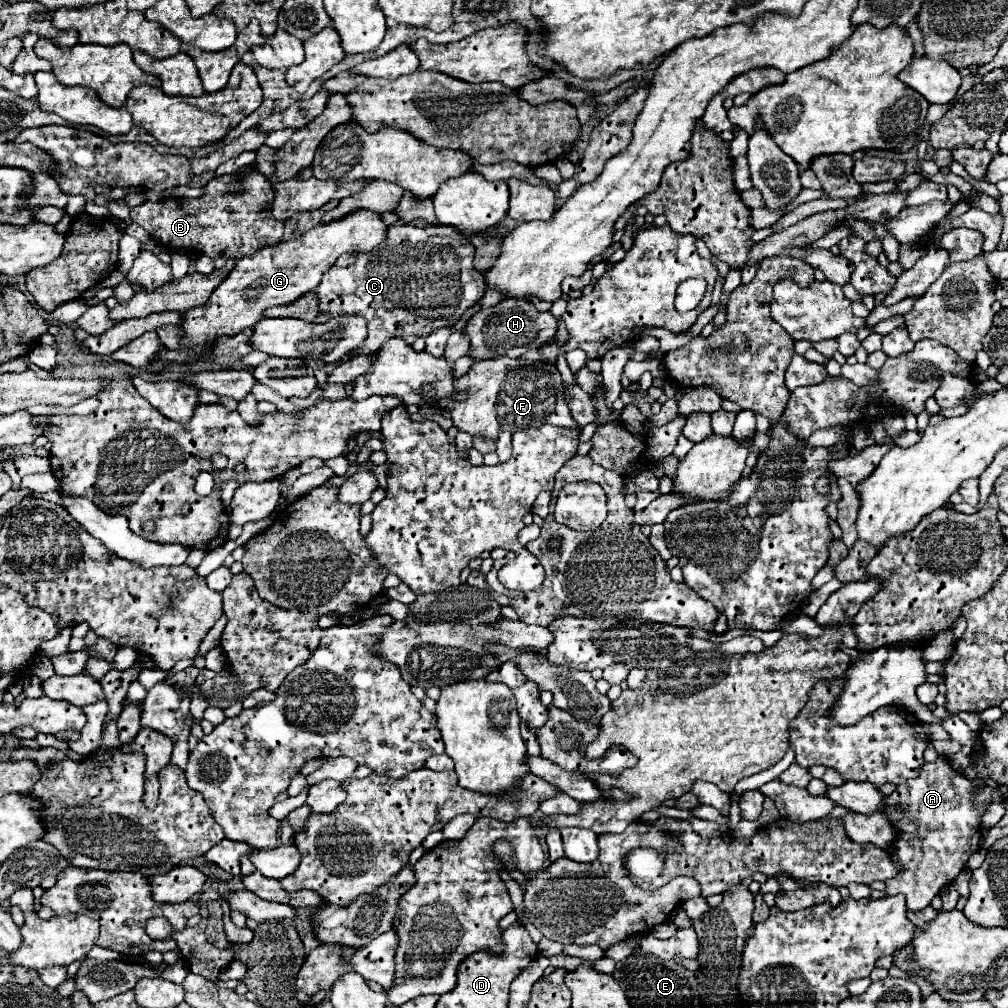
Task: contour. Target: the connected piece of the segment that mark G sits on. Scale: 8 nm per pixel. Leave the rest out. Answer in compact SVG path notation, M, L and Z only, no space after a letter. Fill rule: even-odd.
M355 210L339 220L317 224L299 238L283 240L279 244L273 244L271 248L259 248L255 256L243 256L243 260L235 262L235 268L229 272L223 284L215 288L205 306L191 308L183 314L183 348L187 348L187 352L165 350L159 360L153 362L147 370L159 372L163 368L163 362L193 362L203 348L215 342L217 336L233 336L243 328L259 322L265 308L289 304L305 292L315 290L321 284L321 276L329 270L329 266L337 262L339 256L371 252L385 238L387 224L383 222L379 212Z

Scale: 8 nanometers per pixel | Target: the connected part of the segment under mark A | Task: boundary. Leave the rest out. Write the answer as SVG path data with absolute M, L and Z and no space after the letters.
M939 756L935 762L925 762L917 778L899 784L895 792L885 798L885 812L901 832L889 854L903 868L901 874L885 882L887 896L905 894L909 910L923 910L935 894L967 868L967 860L981 846L979 812L973 808L969 792L971 782L965 774L953 770L951 764Z

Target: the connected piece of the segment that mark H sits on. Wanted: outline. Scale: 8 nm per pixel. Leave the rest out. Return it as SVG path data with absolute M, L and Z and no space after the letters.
M505 298L493 308L475 312L465 330L471 338L469 354L473 354L477 360L497 358L497 356L521 358L525 352L543 346L547 340L553 340L557 332L557 320L553 318L551 312L539 312L527 300Z

